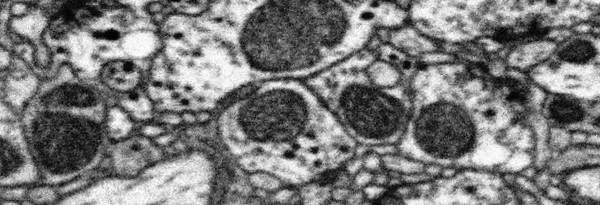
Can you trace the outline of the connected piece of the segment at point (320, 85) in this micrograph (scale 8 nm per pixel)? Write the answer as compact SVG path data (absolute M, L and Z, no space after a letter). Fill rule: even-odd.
M384 43L376 51L362 49L348 59L340 61L338 65L332 65L330 69L324 69L302 81L324 102L328 109L331 109L340 118L348 133L358 144L367 146L395 144L401 140L403 131L406 129L406 122L411 116L414 98L412 98L412 90L410 90L410 79L419 67L418 58L410 57L404 51L396 49L389 43ZM377 60L386 61L398 67L402 73L402 79L398 85L378 87L370 80L366 69Z

